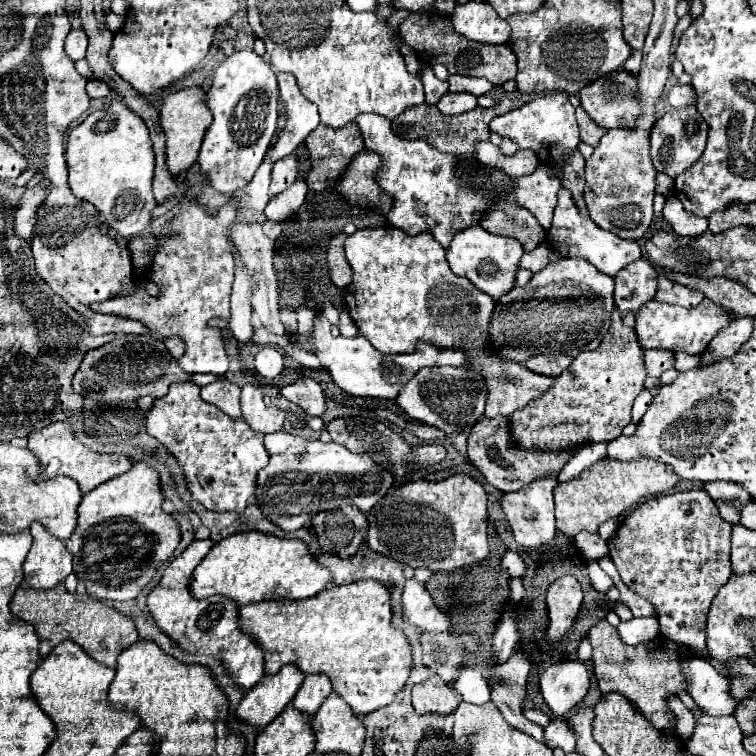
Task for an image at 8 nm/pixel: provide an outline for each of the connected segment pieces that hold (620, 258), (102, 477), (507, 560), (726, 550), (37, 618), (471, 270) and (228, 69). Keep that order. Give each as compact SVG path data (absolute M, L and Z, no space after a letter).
M560 190L560 198L558 198L558 206L554 210L554 220L552 226L548 230L548 244L552 246L552 250L556 250L560 256L572 256L572 258L586 258L588 262L592 262L600 272L608 274L608 276L616 276L620 268L624 268L626 264L642 258L640 246L638 242L630 242L630 240L622 240L618 236L614 236L612 232L606 232L602 228L598 228L598 224L594 224L594 220L584 218L578 214L578 208L570 196L568 190Z
M54 422L50 426L44 426L40 430L32 430L28 434L28 444L26 448L38 456L40 460L40 466L46 466L50 460L58 460L58 474L62 476L70 476L74 478L76 476L76 470L78 470L78 486L80 490L86 494L90 490L94 490L96 486L128 472L132 468L132 462L124 456L124 454L98 454L90 448L86 448L84 444L80 444L74 434L72 434L72 428L70 424L64 424L64 422Z
M508 550L508 552L502 556L502 570L504 570L510 578L520 578L520 576L526 572L526 566L524 566L524 560L518 556L518 552Z
M690 490L646 500L620 522L614 538L608 540L610 558L620 574L620 580L634 594L646 598L654 606L660 624L660 636L688 646L704 660L712 660L706 650L706 616L714 596L718 594L718 586L724 586L732 574L730 534L732 524L720 518L714 500L704 490Z
M58 584L58 588L46 590L46 592L34 592L30 588L18 588L12 602L10 612L22 620L34 626L38 638L40 638L40 658L46 658L54 646L58 646L64 640L72 640L84 648L90 658L100 662L102 666L116 668L116 658L122 650L138 642L136 624L116 612L114 608L108 608L100 600L90 598L88 594L70 594L64 584Z
M470 226L458 232L458 236L454 236L454 240L450 242L450 248L446 250L450 270L458 276L466 276L478 290L490 294L494 300L514 288L518 260L522 258L522 254L524 248L522 244L518 244L518 240L490 234L480 226Z
M246 48L228 56L216 70L210 90L206 92L206 106L214 120L204 134L200 148L200 172L220 192L232 192L246 186L268 152L270 140L276 132L280 92L270 64Z

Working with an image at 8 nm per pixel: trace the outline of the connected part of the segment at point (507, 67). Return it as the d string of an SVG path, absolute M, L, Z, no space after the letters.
M414 12L410 14L400 26L398 34L404 44L408 44L426 66L444 64L448 72L452 74L464 74L464 76L480 76L490 80L494 86L500 86L516 76L516 56L510 52L510 46L490 46L472 42L464 36L460 36L450 22L450 16L440 12Z

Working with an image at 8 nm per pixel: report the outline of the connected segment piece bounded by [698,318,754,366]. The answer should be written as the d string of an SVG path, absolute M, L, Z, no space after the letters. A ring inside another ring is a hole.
M740 318L740 320L730 322L720 332L716 332L716 336L710 340L710 348L704 352L702 362L698 366L710 364L716 358L720 360L720 358L732 356L732 352L736 352L742 346L744 338L748 338L748 334L752 330L752 322L754 322L754 318Z

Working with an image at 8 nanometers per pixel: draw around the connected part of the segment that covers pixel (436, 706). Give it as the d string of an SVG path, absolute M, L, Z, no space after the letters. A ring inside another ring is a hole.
M436 674L430 676L426 682L414 686L412 690L412 706L420 714L436 712L436 714L450 714L462 702L460 694L442 682Z

